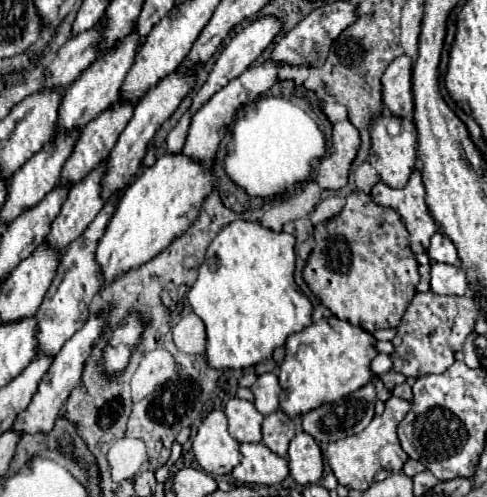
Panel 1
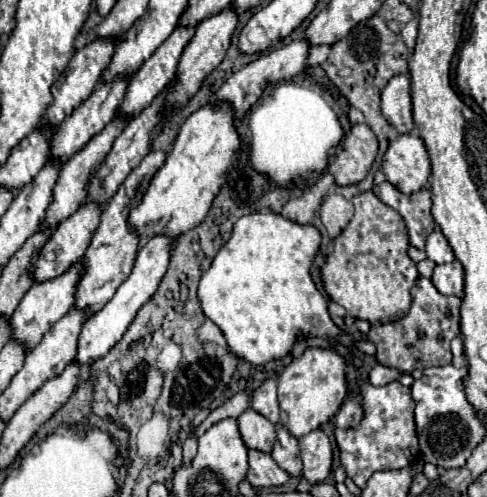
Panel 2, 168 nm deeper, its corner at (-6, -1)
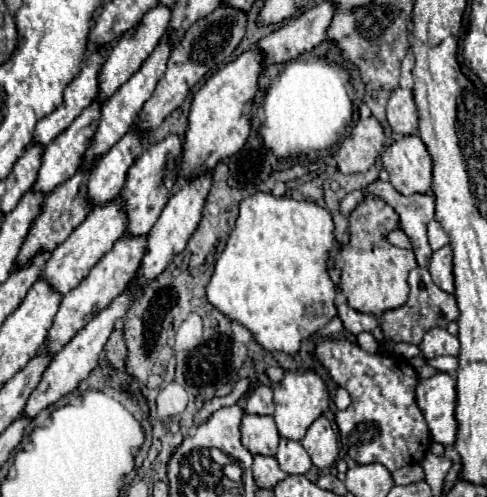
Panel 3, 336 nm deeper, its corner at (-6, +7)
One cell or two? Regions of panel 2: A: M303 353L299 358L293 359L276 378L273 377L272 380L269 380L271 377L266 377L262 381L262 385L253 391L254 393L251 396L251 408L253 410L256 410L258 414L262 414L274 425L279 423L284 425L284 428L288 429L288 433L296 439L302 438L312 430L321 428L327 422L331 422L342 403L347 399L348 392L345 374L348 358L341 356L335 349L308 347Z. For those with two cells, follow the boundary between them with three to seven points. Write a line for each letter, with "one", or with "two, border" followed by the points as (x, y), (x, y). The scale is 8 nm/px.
A: two, border (276, 378), (277, 400), (280, 422)

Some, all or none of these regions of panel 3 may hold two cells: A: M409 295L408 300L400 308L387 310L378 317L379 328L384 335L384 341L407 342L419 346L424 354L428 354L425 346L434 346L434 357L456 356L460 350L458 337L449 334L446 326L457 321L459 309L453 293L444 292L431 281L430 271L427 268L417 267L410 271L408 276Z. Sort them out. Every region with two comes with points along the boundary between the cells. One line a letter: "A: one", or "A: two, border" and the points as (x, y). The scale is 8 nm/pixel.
A: two, border (445, 329), (443, 327), (432, 327), (423, 336), (419, 345)

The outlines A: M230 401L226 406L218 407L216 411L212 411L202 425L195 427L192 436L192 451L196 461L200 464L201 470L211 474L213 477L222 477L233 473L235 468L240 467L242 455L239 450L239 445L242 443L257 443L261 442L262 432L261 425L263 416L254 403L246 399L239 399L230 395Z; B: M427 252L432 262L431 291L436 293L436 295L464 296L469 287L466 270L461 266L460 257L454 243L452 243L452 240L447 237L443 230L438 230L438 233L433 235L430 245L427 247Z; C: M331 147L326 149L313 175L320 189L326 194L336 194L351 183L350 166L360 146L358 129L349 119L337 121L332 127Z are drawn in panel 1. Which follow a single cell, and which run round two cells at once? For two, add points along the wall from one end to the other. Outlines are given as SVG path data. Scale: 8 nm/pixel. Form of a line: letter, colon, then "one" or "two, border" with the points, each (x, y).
A: two, border (221, 407), (227, 420), (227, 430), (240, 443)
B: two, border (432, 263), (444, 262), (460, 266)
C: one

